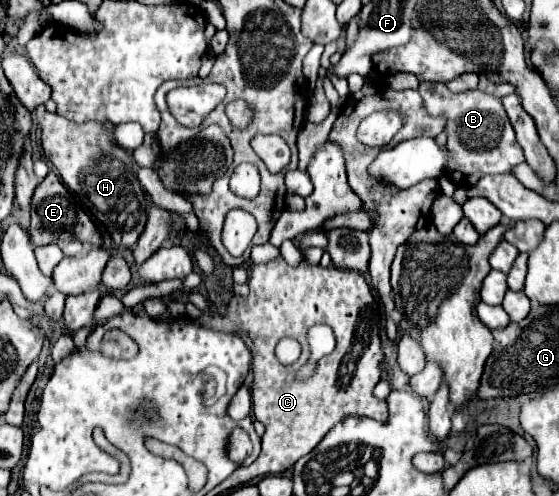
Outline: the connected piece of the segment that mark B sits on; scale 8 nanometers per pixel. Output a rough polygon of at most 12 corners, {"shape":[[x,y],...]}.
{"shape":[[418,87],[446,119],[456,187],[524,161],[502,101],[480,89]]}

